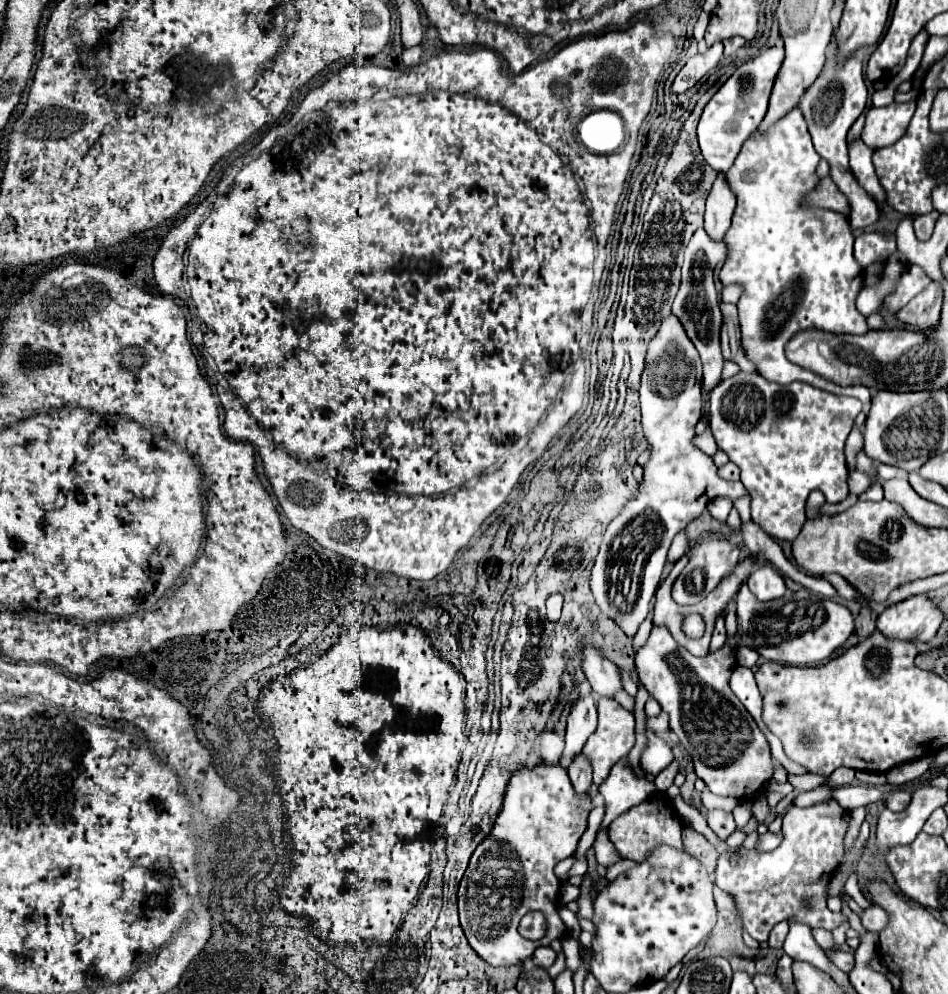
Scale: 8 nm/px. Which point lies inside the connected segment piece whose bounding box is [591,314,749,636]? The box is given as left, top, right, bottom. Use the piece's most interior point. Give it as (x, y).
(679, 481)

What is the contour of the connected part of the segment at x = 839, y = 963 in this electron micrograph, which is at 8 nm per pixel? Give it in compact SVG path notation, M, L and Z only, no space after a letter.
M839 952L839 954L833 954L831 960L833 960L833 964L835 964L837 968L841 968L845 974L849 974L849 972L853 970L853 966L855 966L855 958L853 958L851 952Z

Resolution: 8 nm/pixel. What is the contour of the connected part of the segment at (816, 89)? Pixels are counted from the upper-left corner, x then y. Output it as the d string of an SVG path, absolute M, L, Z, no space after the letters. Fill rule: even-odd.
M833 36L831 44L831 56L827 58L823 66L823 74L807 88L803 98L799 100L799 110L803 110L803 118L809 124L809 132L813 136L815 150L819 152L821 158L829 162L829 176L833 182L839 186L839 190L845 194L849 202L849 226L853 230L861 230L879 218L879 208L877 204L867 196L867 192L855 182L853 174L849 172L849 158L847 158L847 132L853 126L853 122L859 118L859 114L867 106L867 86L863 78L863 62L851 54L845 60L839 60L837 56L837 42Z

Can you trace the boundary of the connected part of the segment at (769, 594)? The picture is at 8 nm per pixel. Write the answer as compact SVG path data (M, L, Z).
M769 563L755 570L746 583L751 594L755 598L759 598L759 602L769 602L769 600L781 598L787 590L782 575Z

